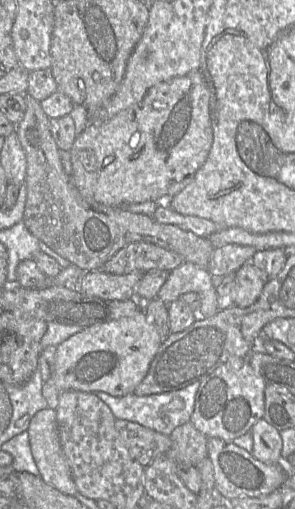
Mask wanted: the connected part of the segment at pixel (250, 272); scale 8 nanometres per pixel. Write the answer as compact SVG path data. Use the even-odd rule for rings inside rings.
M251 263L241 266L233 275L232 298L234 305L248 307L260 296L264 285L269 281L267 274Z

